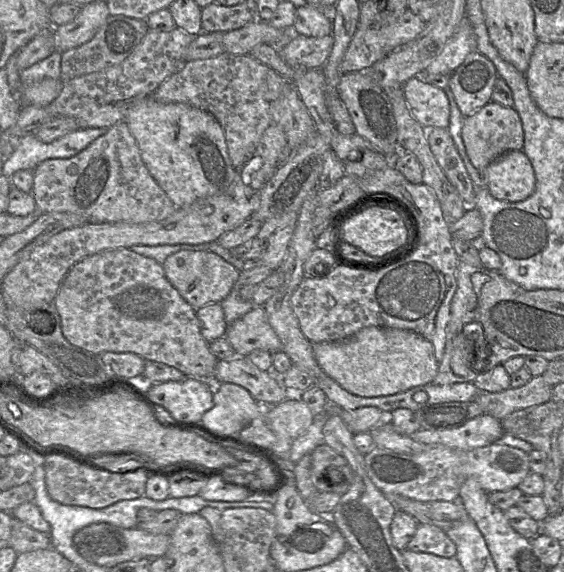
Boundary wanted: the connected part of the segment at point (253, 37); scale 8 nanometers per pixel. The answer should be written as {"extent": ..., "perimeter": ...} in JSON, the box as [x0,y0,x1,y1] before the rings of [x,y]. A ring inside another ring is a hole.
{"extent":[224,19,293,55],"perimeter":[[[254,19],[242,28],[224,33],[224,52],[249,55],[250,51],[261,43],[283,47],[293,35],[292,29],[277,29],[268,22]]]}

